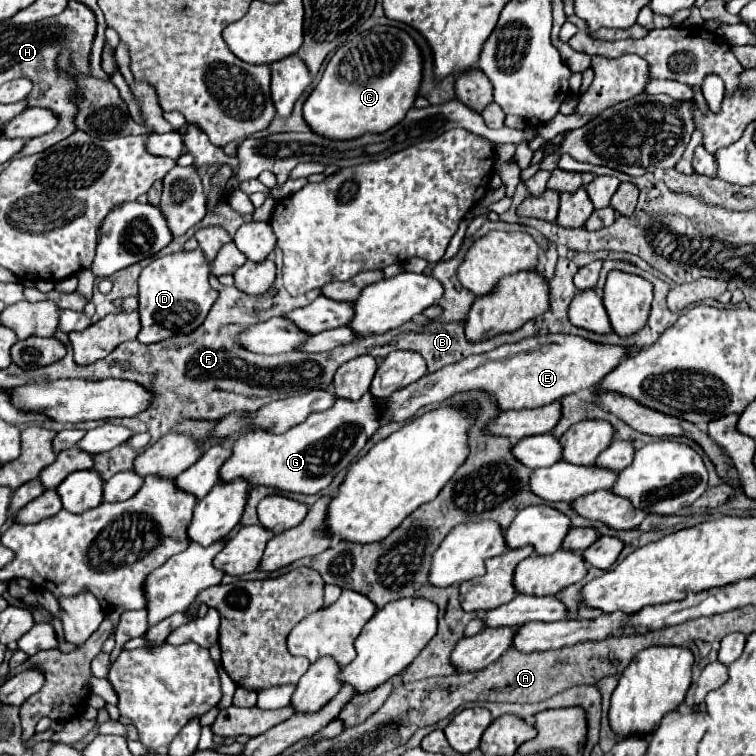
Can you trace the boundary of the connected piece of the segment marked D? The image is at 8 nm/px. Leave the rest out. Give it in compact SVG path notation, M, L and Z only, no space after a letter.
M197 248L193 252L175 252L169 256L155 258L139 276L139 316L141 316L141 332L137 340L141 344L155 344L173 336L187 336L195 328L203 324L211 306L219 298L219 292L209 286L209 262L205 260L203 252Z

